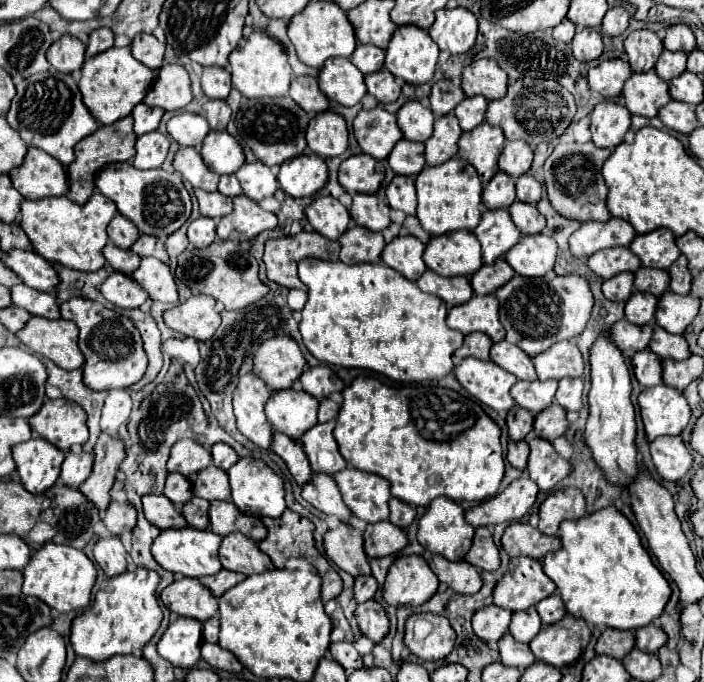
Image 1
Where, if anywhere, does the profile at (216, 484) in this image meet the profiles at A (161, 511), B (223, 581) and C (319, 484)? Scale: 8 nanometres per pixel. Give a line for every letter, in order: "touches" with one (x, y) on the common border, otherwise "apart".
A: apart
B: apart
C: apart

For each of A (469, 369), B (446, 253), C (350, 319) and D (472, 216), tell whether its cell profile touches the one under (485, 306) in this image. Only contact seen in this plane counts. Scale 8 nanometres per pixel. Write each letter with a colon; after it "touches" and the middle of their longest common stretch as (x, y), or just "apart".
A: apart
B: apart
C: touches (450, 326)
D: apart

